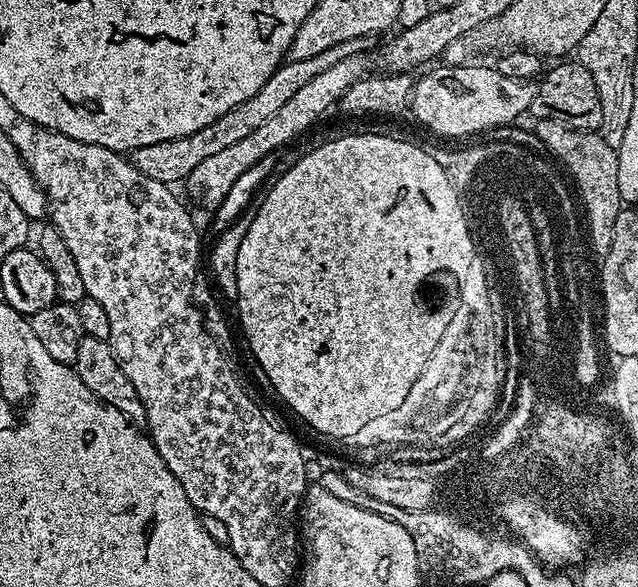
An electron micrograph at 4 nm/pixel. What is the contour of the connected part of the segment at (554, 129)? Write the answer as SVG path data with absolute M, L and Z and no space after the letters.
M536 119L534 132L543 143L543 150L549 151L547 154L568 170L567 178L582 204L587 240L591 250L602 257L610 249L610 241L614 237L614 221L618 221L618 213L622 209L622 200L618 193L617 148L606 145L604 138L595 131L579 131L553 119Z

